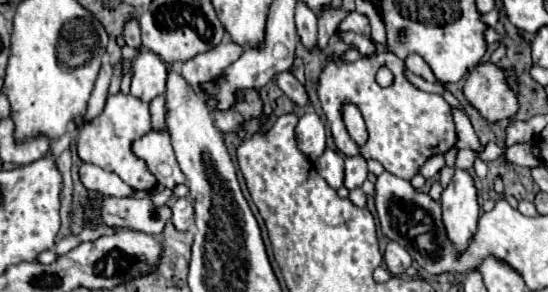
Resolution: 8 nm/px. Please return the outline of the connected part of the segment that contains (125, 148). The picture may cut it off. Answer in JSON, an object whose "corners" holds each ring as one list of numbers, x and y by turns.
{"corners":[[122,92,116,96,108,96,104,112,96,120,80,126,78,156,84,162,92,162,104,170,116,172,134,190,150,192,156,186,156,176,148,170,146,162,132,152,132,142,136,142,148,132,150,132,150,110,144,100,132,98,132,94,124,96]]}

